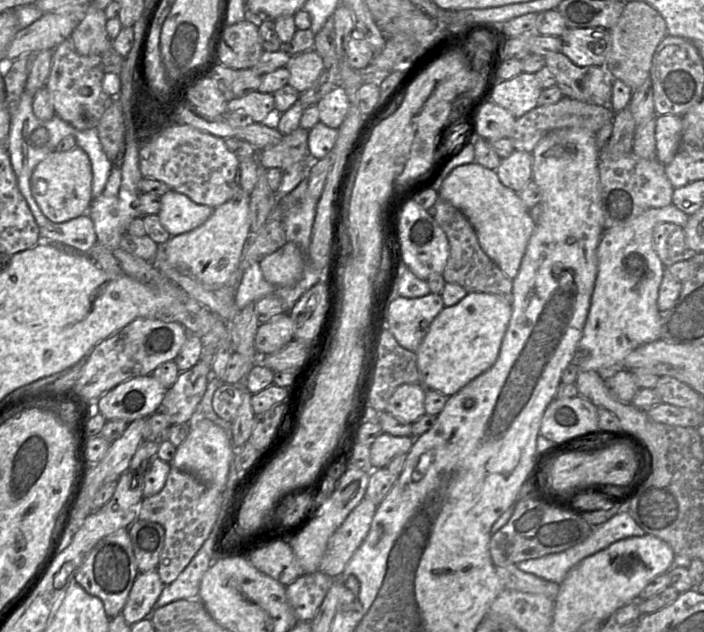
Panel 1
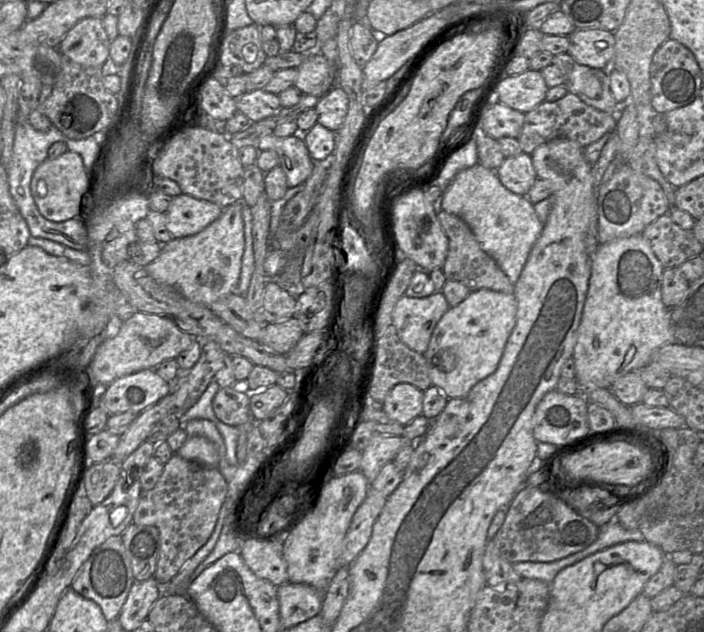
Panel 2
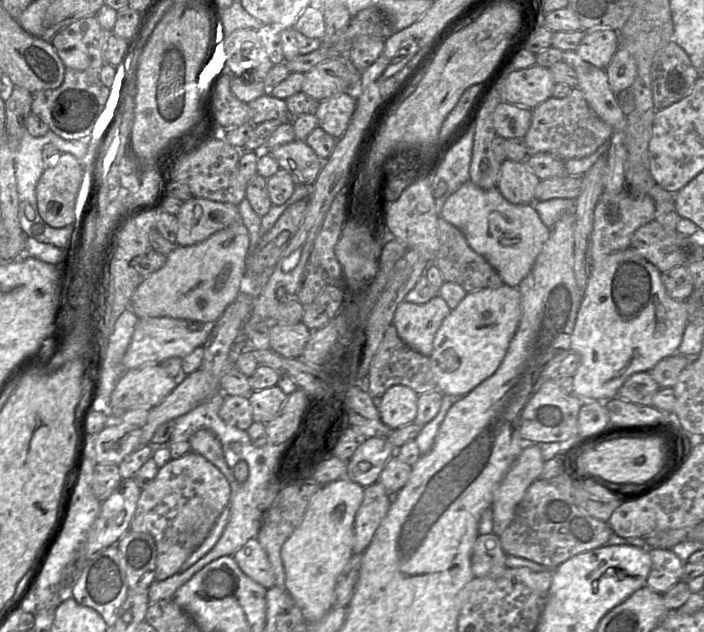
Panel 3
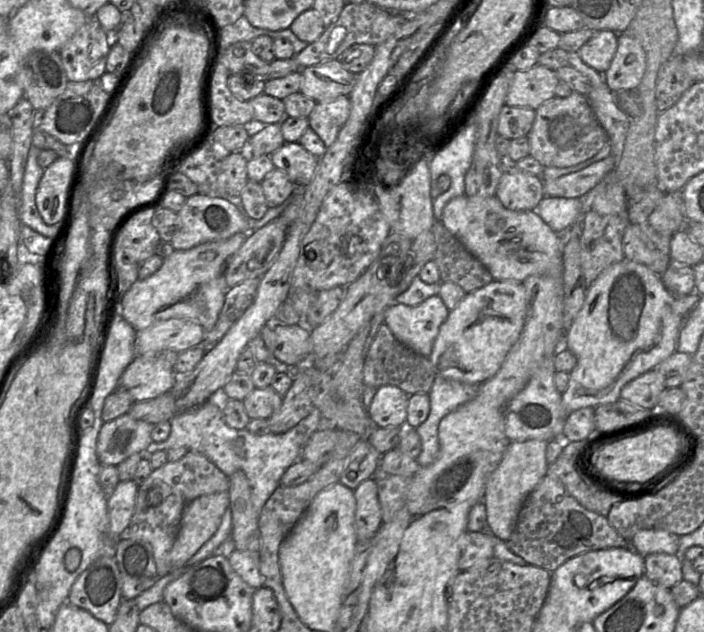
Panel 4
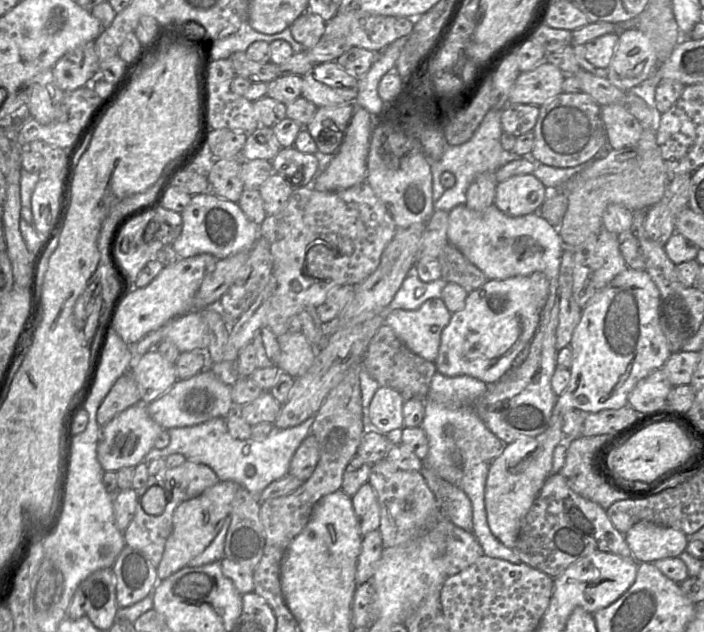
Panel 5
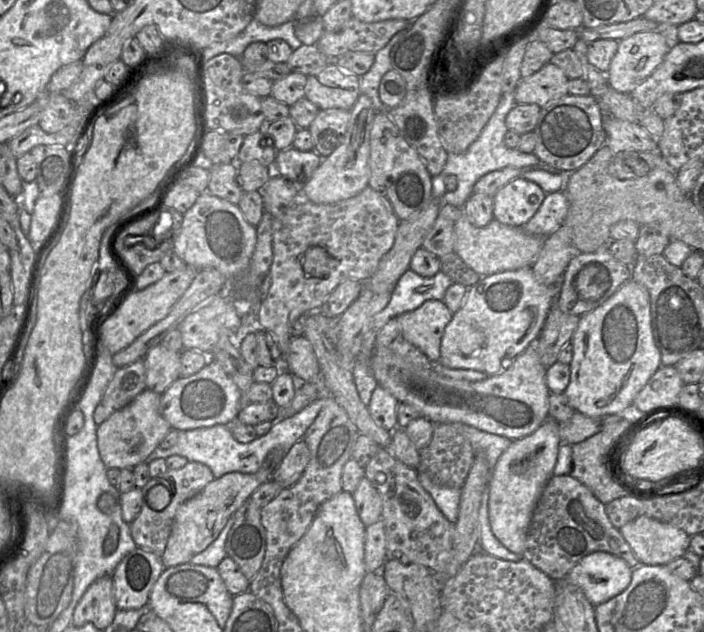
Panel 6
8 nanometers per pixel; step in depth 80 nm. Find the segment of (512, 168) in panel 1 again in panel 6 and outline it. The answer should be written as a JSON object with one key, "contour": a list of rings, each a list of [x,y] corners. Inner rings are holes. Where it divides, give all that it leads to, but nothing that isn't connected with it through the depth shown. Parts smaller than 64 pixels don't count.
{"contour":[[[519,176],[494,194],[494,219],[510,227],[522,228],[539,210],[546,194],[535,182]]]}

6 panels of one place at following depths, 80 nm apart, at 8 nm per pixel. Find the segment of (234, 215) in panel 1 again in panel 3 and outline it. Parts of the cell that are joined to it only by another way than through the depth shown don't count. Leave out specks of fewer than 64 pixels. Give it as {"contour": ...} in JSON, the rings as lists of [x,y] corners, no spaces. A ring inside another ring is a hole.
{"contour":[[[240,219],[200,243],[185,247],[177,246],[166,256],[165,265],[161,269],[143,278],[131,296],[129,309],[138,319],[170,317],[213,325],[242,291],[248,248],[248,230]]]}

